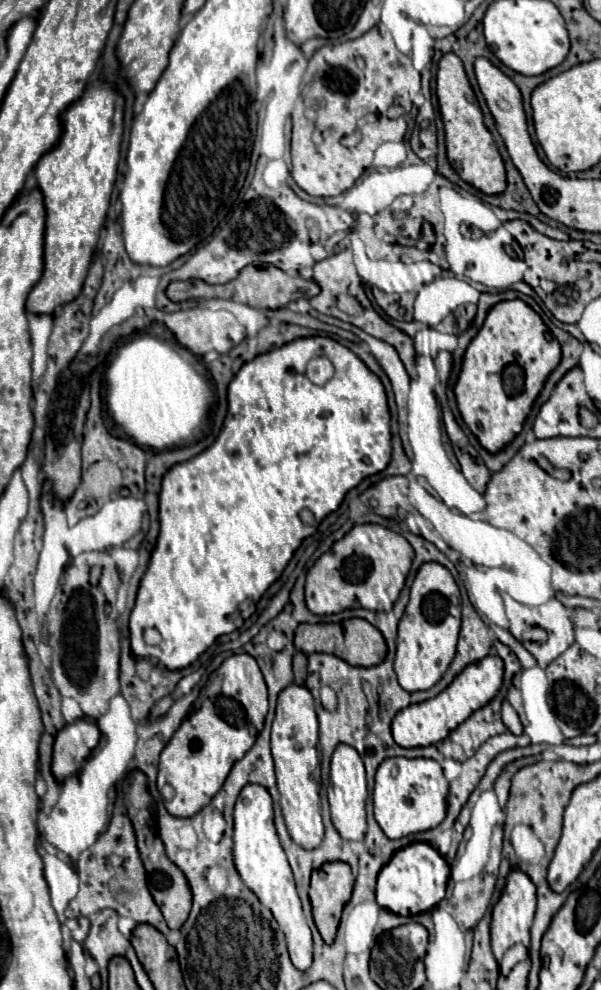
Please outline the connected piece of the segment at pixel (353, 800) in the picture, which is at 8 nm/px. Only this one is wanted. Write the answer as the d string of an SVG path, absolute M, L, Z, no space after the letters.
M338 744L330 762L328 802L332 824L344 840L364 840L366 836L366 799L368 798L366 772L360 754L348 744Z

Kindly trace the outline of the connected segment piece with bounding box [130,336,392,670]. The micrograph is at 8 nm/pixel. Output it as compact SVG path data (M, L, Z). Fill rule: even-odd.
M310 336L310 338L298 338L294 342L288 342L280 348L274 348L266 354L256 356L252 362L246 362L240 372L234 376L234 380L228 386L228 414L224 420L224 430L216 438L216 442L194 456L192 460L180 462L172 466L162 480L162 490L160 490L160 536L156 542L156 548L152 552L148 570L140 582L140 590L136 596L136 606L130 614L130 640L132 640L132 652L138 660L142 658L158 658L166 668L170 670L180 670L190 666L218 636L234 632L244 624L246 618L252 616L256 610L256 602L262 598L262 594L270 588L272 582L276 582L286 568L288 560L292 558L294 550L300 546L300 542L306 536L312 536L316 532L316 526L330 514L334 512L348 490L356 488L366 476L372 476L376 472L382 472L388 462L390 462L390 410L386 402L386 392L380 382L380 378L366 368L366 364L346 346L340 342L328 338L328 336ZM316 356L326 356L332 360L336 372L334 378L328 380L324 386L316 386L306 378L306 364L316 358ZM310 510L314 514L314 524L308 526L302 522L300 512ZM146 628L156 628L162 636L162 642L158 646L148 646L144 642L144 630Z

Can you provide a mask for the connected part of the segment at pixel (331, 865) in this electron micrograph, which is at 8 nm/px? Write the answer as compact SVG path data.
M328 862L328 864L322 864L320 870L313 870L311 874L310 903L312 912L314 912L314 924L316 924L318 932L322 934L326 944L332 944L332 940L336 936L336 930L338 930L342 908L350 900L350 894L352 894L354 876L352 876L350 866L346 862Z

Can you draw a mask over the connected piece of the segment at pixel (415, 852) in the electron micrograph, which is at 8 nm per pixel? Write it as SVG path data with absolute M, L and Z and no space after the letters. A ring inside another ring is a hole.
M426 842L410 844L398 850L390 862L378 874L378 888L376 888L376 902L400 916L414 916L420 912L430 912L438 906L438 902L446 896L446 886L450 880L450 866L440 856L440 852Z

